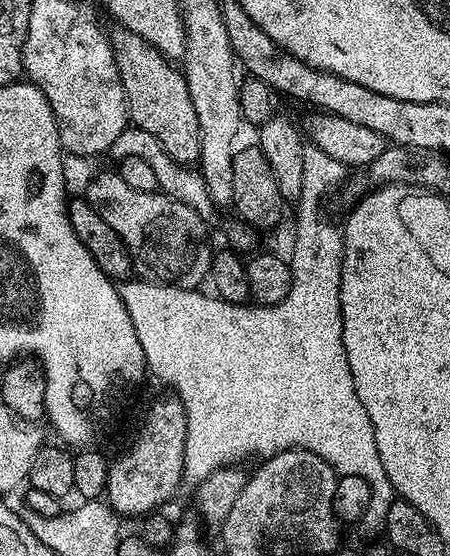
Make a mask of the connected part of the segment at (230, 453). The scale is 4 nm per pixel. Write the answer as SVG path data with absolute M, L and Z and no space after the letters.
M304 146L304 183L296 201L298 236L294 239L294 256L288 259L292 289L288 289L284 301L271 307L226 303L219 297L209 299L202 289L143 281L138 277L125 280L118 292L128 309L128 317L132 317L149 374L163 379L184 405L186 440L182 481L187 488L197 488L221 467L245 464L245 459L253 455L269 457L280 451L311 451L316 457L328 461L339 476L364 477L364 481L368 481L372 501L368 503L368 509L364 509L360 528L366 535L381 536L396 492L384 473L380 452L376 450L374 426L364 405L360 405L344 349L340 313L344 231L339 224L337 227L328 216L322 215L322 202L341 185L346 174L347 166L328 157L322 149Z

